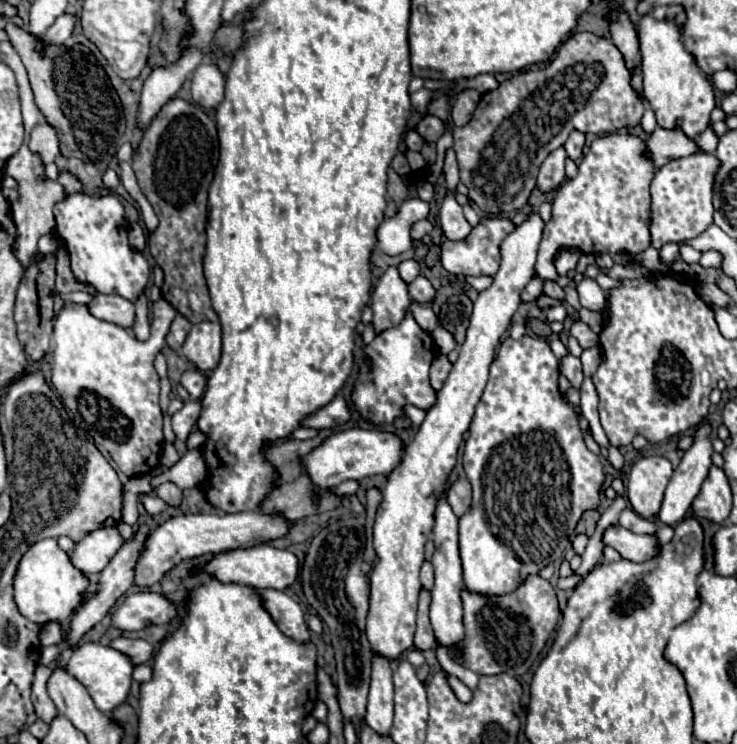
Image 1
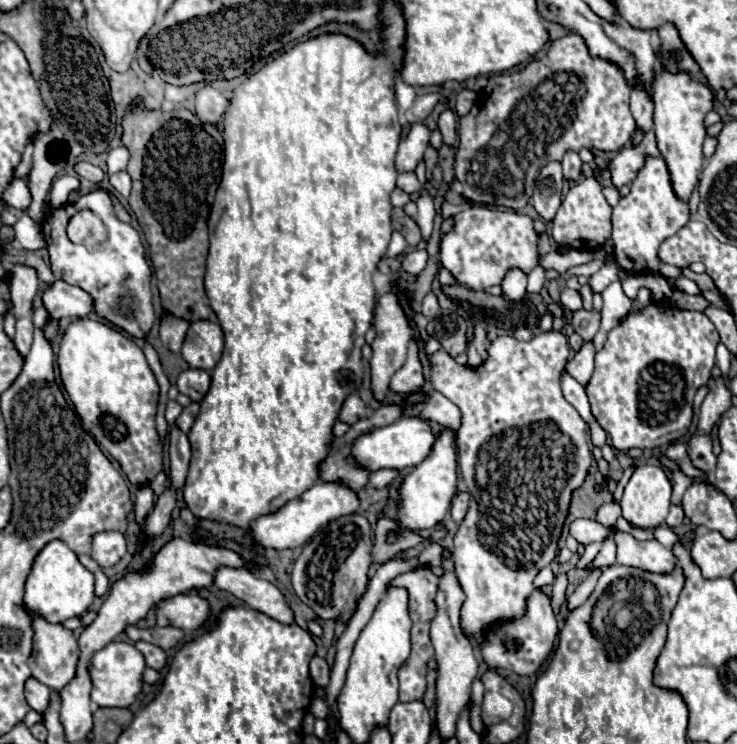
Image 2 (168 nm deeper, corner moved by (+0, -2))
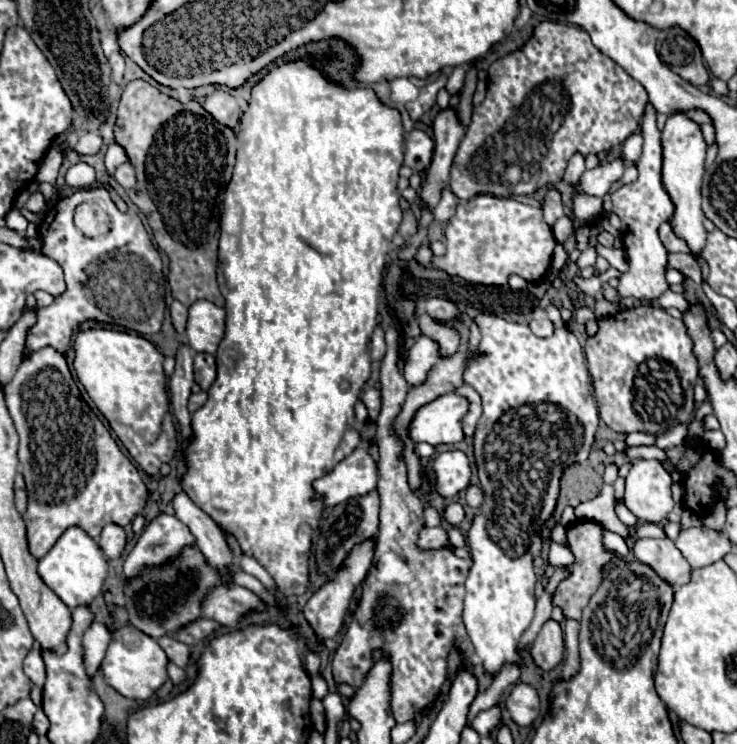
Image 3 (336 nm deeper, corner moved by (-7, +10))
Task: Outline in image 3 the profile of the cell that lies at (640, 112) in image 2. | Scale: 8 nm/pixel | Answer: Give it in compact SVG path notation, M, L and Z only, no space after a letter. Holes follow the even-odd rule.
M646 104L644 110L642 136L644 136L644 150L640 160L636 162L636 168L640 172L638 180L622 186L612 194L612 212L622 220L622 242L630 264L630 270L622 274L616 290L620 298L634 296L634 298L654 300L668 290L668 282L664 278L668 266L668 250L664 248L658 236L658 228L662 222L668 222L674 216L674 204L662 184L662 144L660 144L660 130L656 126L656 110L652 104Z

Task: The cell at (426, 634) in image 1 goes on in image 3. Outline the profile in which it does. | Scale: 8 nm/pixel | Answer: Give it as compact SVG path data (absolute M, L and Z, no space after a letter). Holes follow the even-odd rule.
M390 324L388 330L386 330L386 346L388 346L388 348L386 348L386 354L384 354L382 366L380 366L382 410L380 410L380 416L378 416L378 420L376 420L376 424L378 424L378 428L380 428L380 440L378 440L380 462L378 462L378 488L376 488L378 494L380 494L380 532L378 532L378 540L376 540L376 552L374 552L374 560L372 560L372 570L368 572L368 576L366 576L366 580L364 580L364 586L362 586L364 592L362 592L360 604L358 604L358 608L356 608L356 612L354 612L354 620L352 620L352 624L348 626L348 632L346 632L346 636L344 636L344 640L342 640L342 644L340 644L340 648L336 650L336 656L334 656L334 660L332 660L332 670L334 670L334 680L336 680L336 682L346 682L346 684L350 684L352 688L358 688L358 686L360 686L360 680L364 680L364 672L368 672L368 668L372 666L372 658L370 658L372 648L384 648L384 652L388 652L388 658L392 660L392 712L394 712L396 722L402 724L402 722L408 722L408 720L412 718L412 708L426 708L426 706L436 698L440 686L442 686L444 680L446 680L446 656L456 650L456 648L452 648L452 640L460 640L460 648L464 648L464 652L468 652L470 656L474 654L474 648L472 648L472 644L468 642L468 634L464 632L464 624L462 624L464 580L466 580L466 576L468 576L470 560L456 558L456 556L454 556L450 550L446 550L446 548L444 548L444 552L440 552L440 550L420 550L420 548L416 546L418 532L420 532L422 526L424 526L424 520L422 520L422 504L420 504L420 500L412 494L412 490L410 490L410 486L408 486L406 466L404 466L404 462L402 462L402 442L400 442L396 436L392 436L392 428L390 428L390 426L392 426L392 420L394 420L394 416L396 416L396 412L400 412L400 404L404 404L404 396L406 396L406 390L408 390L408 382L404 380L404 376L400 374L400 368L398 368L398 364L400 364L400 340L398 340L398 330L396 330L394 324Z

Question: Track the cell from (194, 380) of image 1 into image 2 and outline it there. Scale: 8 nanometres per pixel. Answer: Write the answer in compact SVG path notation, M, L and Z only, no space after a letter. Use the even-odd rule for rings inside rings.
M189 368L185 372L179 374L177 380L177 388L181 394L189 396L193 402L201 402L203 396L207 394L211 384L211 376L205 370L197 370L197 368Z

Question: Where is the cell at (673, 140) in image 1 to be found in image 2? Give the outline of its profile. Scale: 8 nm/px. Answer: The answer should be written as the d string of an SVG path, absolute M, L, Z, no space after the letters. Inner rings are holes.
M647 132L643 136L643 142L637 146L637 148L631 148L631 146L625 146L617 156L611 158L609 162L609 172L611 172L611 184L615 188L621 188L621 186L627 186L635 180L637 172L641 170L643 166L643 160L645 156L659 156L659 148L657 148L657 142L655 142L655 134L653 132Z

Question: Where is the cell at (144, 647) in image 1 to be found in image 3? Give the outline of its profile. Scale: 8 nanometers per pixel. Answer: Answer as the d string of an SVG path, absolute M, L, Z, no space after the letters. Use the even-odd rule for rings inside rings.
M160 636L156 640L160 644L160 648L166 652L166 656L180 668L184 668L188 664L188 658L190 658L190 648L178 640L172 640L170 636Z

